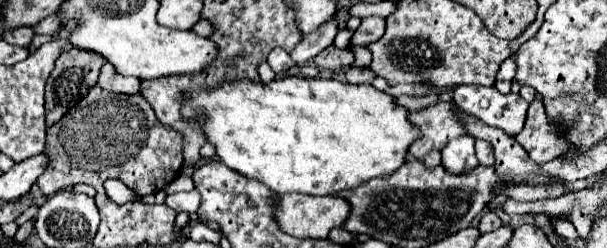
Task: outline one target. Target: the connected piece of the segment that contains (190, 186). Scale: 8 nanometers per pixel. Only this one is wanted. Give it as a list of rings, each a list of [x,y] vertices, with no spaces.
[[[179,177],[175,179],[165,188],[167,194],[173,194],[177,192],[189,192],[194,189],[194,183],[190,177]]]

